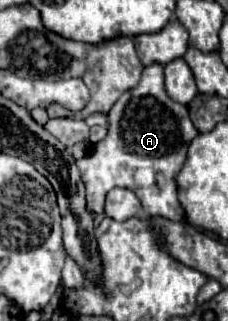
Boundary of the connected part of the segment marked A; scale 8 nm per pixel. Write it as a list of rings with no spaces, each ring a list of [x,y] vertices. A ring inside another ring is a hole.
[[[160,63],[144,67],[142,79],[134,89],[128,89],[108,113],[108,137],[94,145],[92,153],[78,159],[82,181],[86,185],[86,205],[92,213],[104,211],[104,197],[112,187],[126,187],[134,191],[142,209],[150,217],[166,217],[170,221],[184,221],[184,211],[176,193],[176,171],[186,159],[188,143],[198,135],[188,117],[188,109],[174,103],[164,91],[164,71]],[[138,167],[152,167],[154,185],[140,187],[134,181]]]

